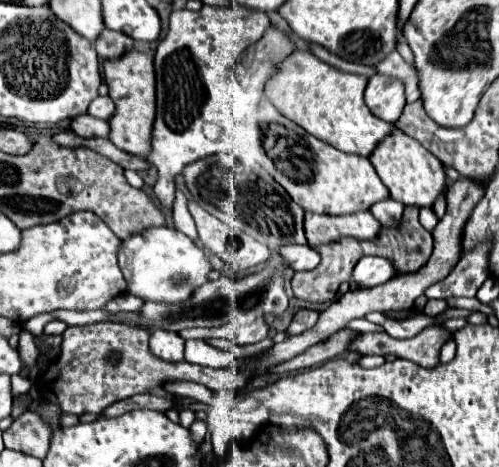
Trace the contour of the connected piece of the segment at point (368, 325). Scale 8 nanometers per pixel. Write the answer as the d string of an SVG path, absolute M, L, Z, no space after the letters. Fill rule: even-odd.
M366 318L355 319L347 325L347 328L360 333L365 332L384 332L383 328L379 325L373 324Z

